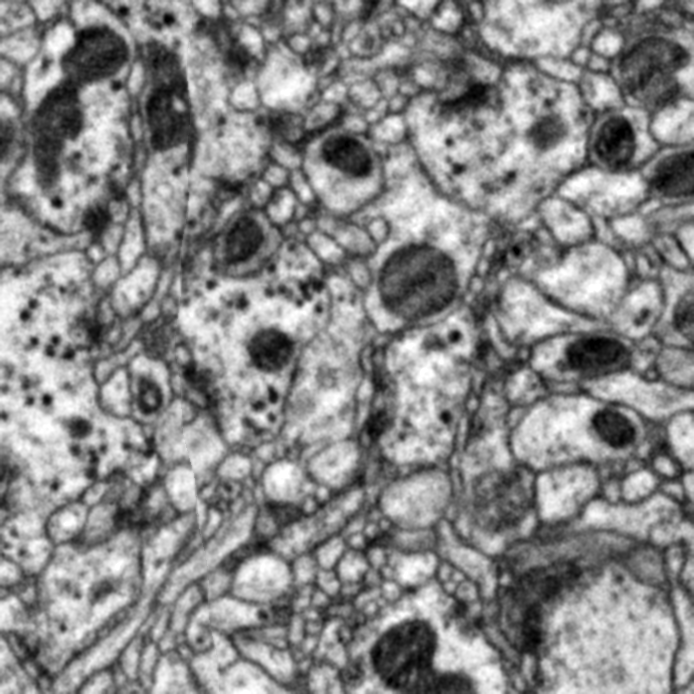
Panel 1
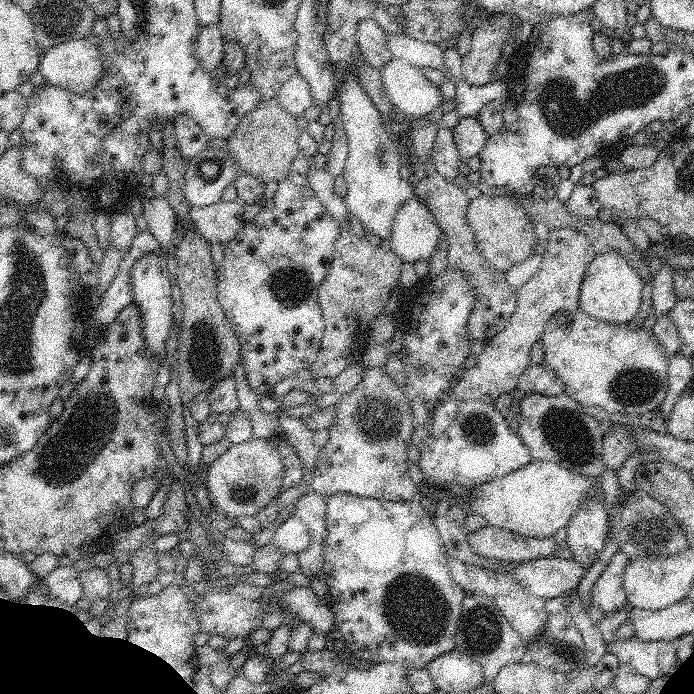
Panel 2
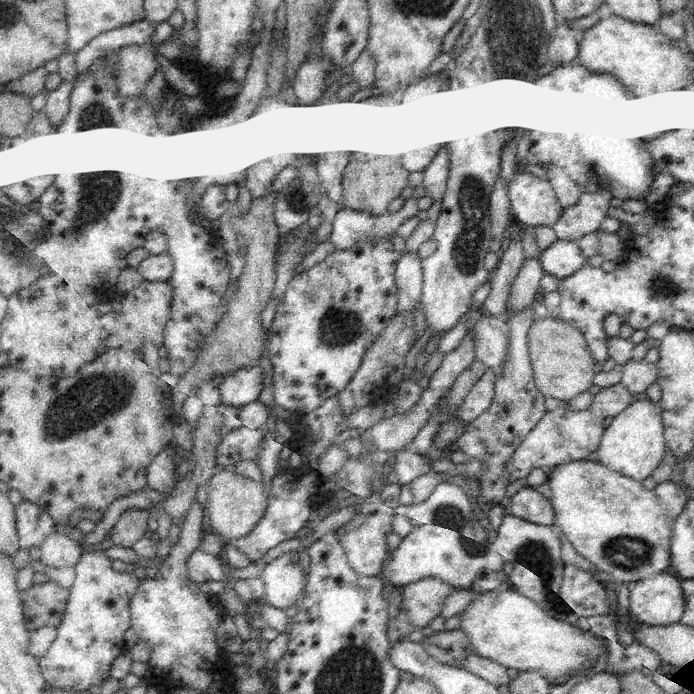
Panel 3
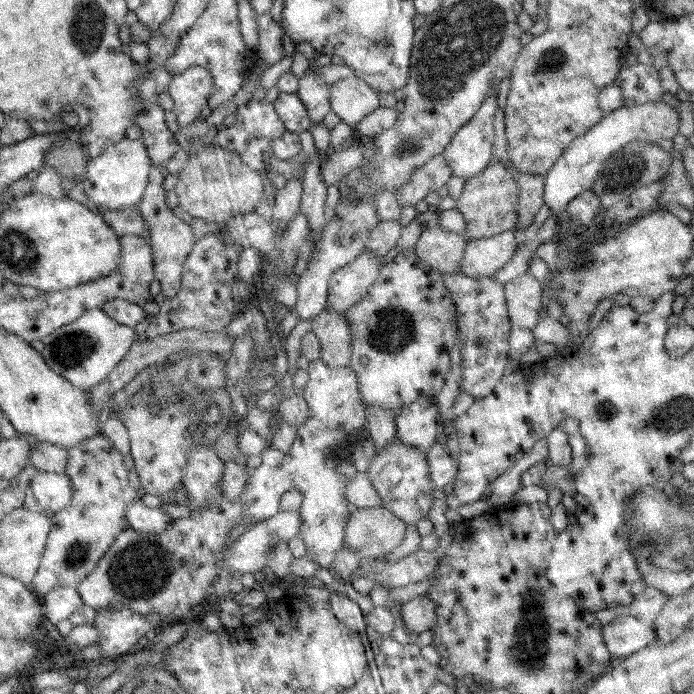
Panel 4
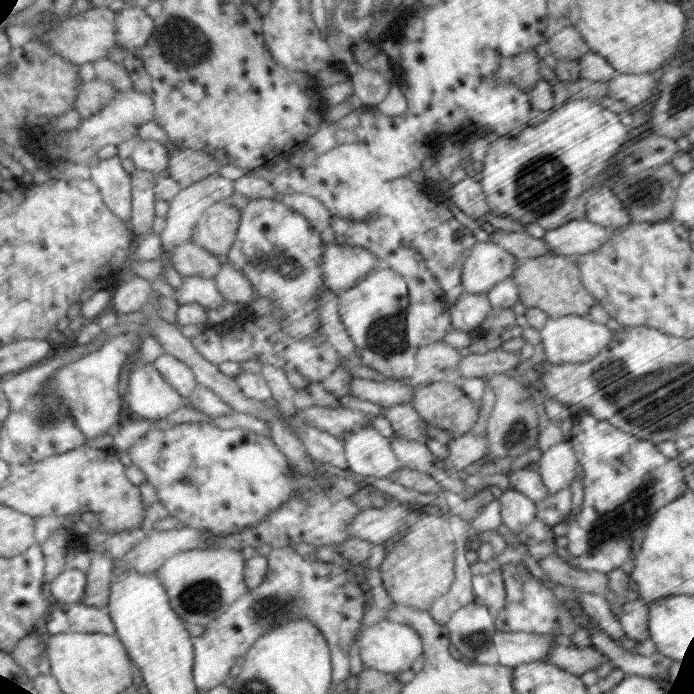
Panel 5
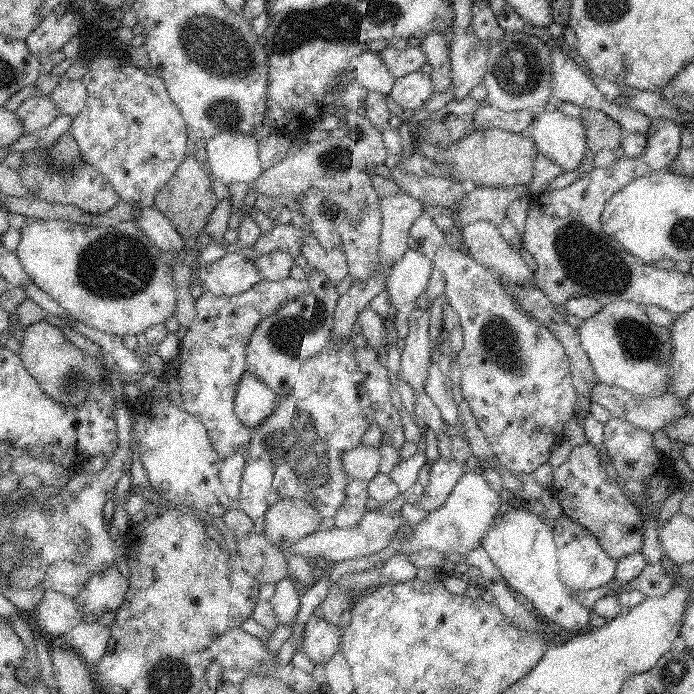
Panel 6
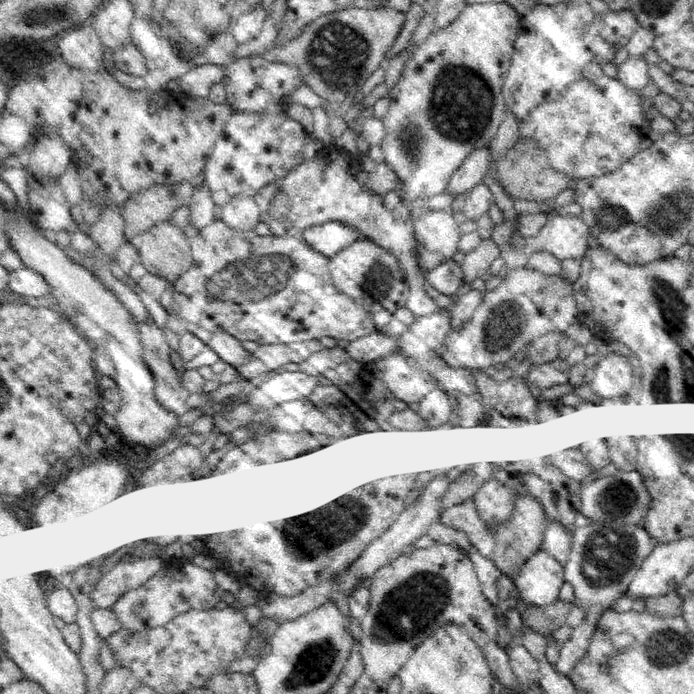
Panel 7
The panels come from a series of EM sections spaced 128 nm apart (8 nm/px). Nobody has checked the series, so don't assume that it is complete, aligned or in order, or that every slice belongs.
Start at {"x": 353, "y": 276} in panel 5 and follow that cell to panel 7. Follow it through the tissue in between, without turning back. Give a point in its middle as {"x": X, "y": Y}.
{"x": 329, "y": 240}

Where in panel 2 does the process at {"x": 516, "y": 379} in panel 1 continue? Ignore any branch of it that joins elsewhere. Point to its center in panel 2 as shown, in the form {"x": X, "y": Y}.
{"x": 538, "y": 378}

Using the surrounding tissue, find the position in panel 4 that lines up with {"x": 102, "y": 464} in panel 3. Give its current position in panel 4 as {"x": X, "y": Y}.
{"x": 474, "y": 611}

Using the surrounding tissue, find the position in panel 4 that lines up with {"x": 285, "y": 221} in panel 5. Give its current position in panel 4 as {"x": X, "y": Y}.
{"x": 430, "y": 478}

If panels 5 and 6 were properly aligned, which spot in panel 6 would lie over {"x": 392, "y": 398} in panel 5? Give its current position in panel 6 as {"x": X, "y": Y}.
{"x": 358, "y": 280}

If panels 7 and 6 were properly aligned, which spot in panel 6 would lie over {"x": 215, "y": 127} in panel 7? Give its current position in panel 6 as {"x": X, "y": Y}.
{"x": 153, "y": 504}

